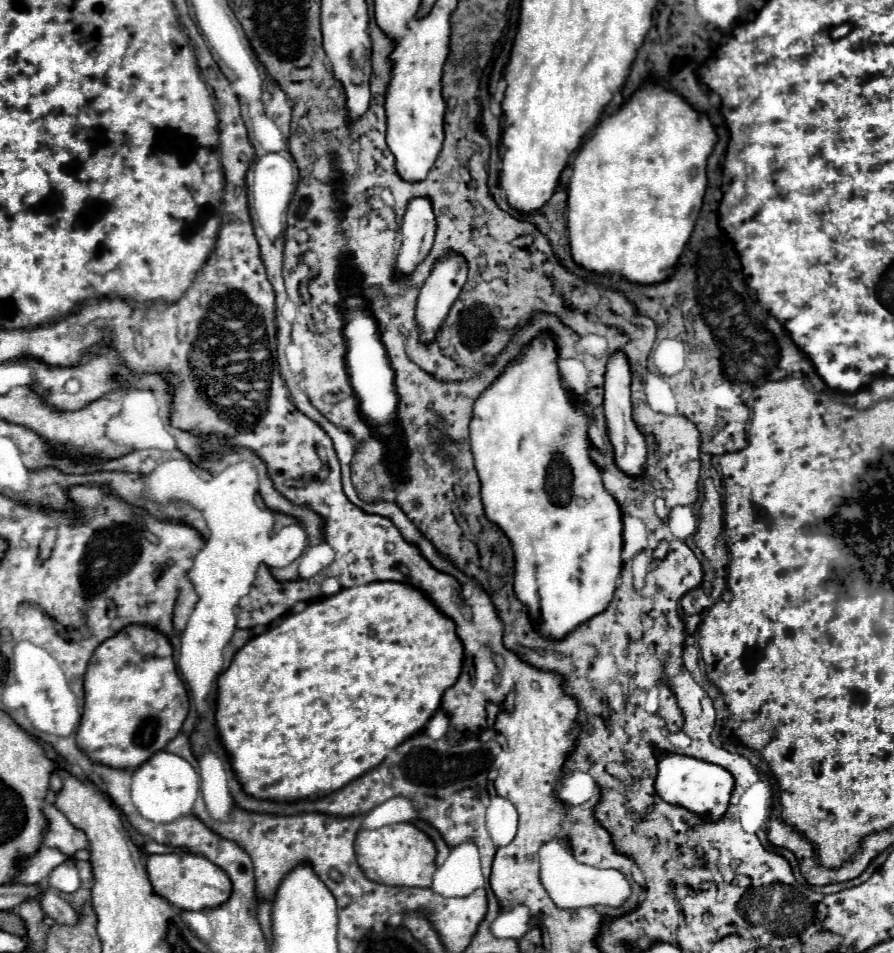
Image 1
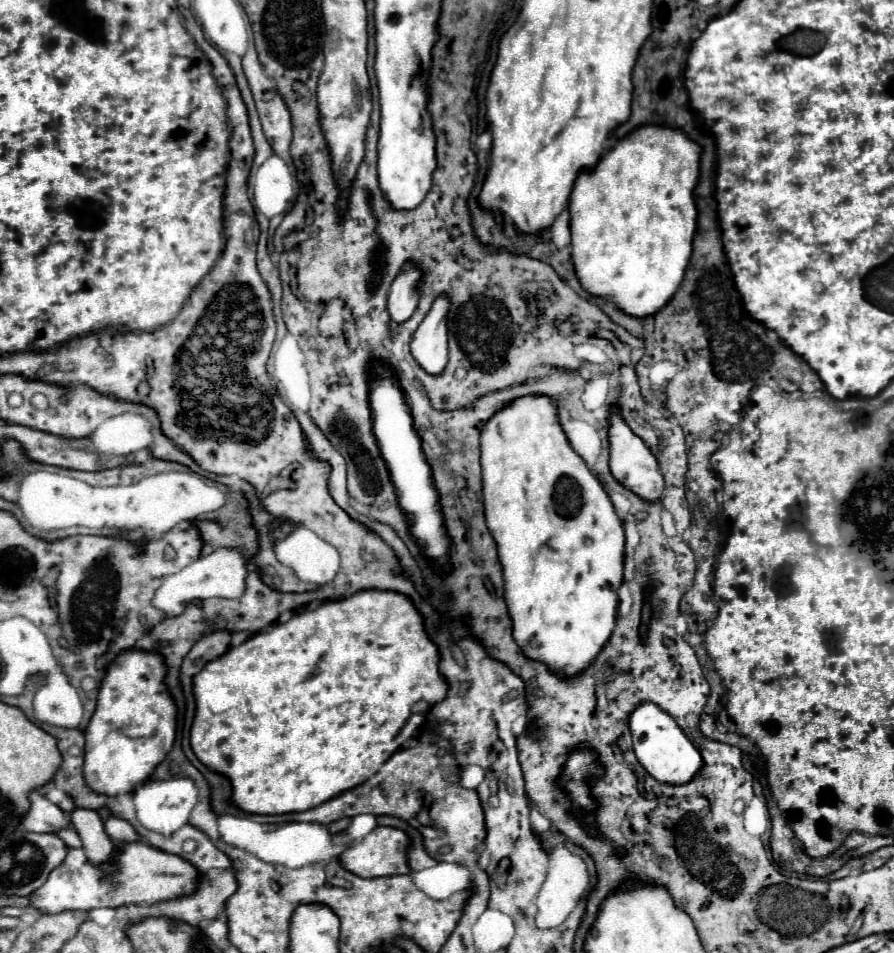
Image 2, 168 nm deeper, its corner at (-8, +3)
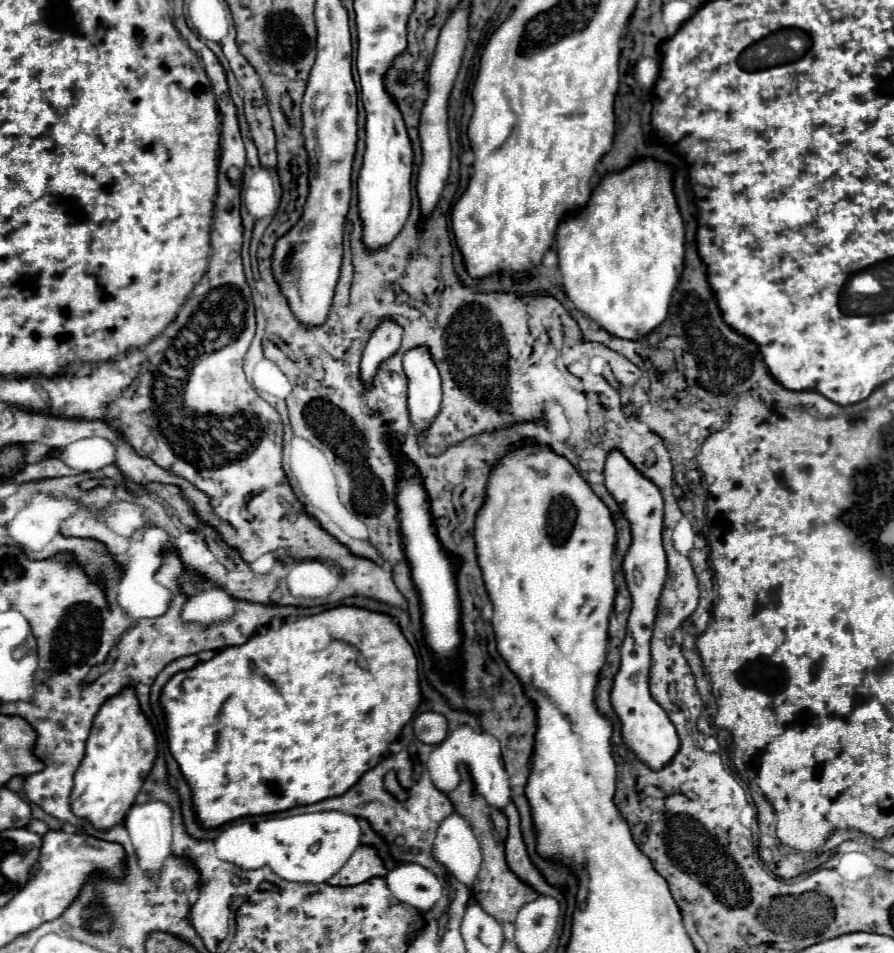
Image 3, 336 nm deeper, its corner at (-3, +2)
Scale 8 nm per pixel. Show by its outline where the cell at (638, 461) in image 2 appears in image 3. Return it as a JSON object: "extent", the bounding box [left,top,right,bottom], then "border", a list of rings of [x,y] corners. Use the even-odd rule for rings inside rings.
{"extent":[603,450,679,770],"border":[[[613,450],[609,454],[603,476],[609,494],[617,500],[619,508],[623,510],[625,518],[631,524],[631,546],[623,558],[623,572],[633,606],[627,622],[627,636],[621,646],[621,668],[615,676],[613,690],[611,690],[611,704],[623,724],[625,744],[649,768],[659,770],[667,766],[679,750],[679,736],[675,732],[675,726],[667,718],[665,710],[649,694],[649,666],[651,666],[649,644],[651,644],[653,624],[657,616],[657,602],[667,578],[667,558],[661,544],[663,498],[659,488],[651,480],[643,478],[619,450]]]}

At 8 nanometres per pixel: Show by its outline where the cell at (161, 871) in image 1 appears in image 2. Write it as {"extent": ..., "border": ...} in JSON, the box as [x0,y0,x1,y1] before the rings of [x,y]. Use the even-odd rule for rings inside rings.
{"extent":[32,843,200,913],"border":[[[124,843],[114,865],[94,867],[82,849],[70,849],[68,857],[56,867],[48,881],[32,895],[32,907],[42,913],[58,913],[66,909],[90,911],[96,907],[122,905],[158,905],[196,893],[200,885],[200,869],[190,861],[164,853],[148,843]]]}

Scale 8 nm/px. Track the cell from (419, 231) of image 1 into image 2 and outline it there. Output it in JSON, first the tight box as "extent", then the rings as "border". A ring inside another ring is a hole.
{"extent":[388,263,422,323],"border":[[[404,263],[388,295],[388,313],[394,323],[404,323],[418,305],[418,283],[422,269],[418,263]]]}

